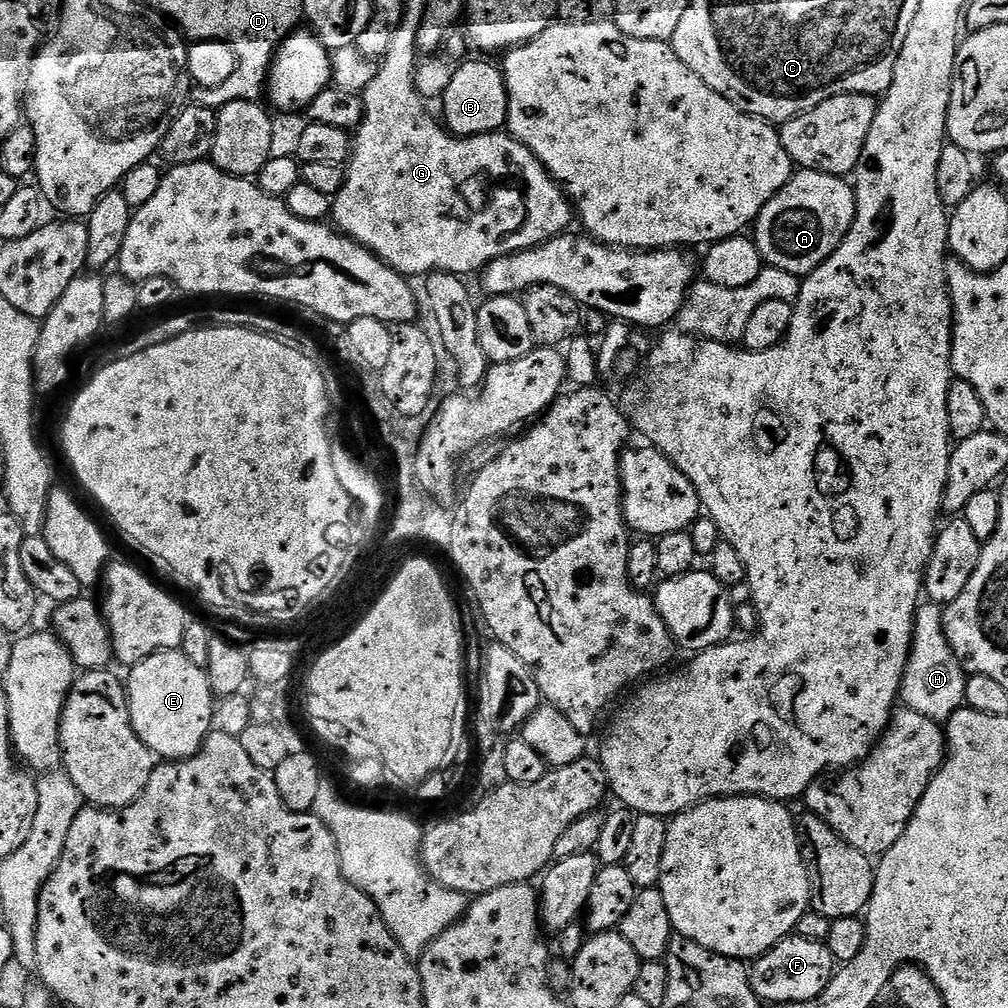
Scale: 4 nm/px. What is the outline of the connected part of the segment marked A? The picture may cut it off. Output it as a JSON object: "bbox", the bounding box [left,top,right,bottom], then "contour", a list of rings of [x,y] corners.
{"bbox":[754,171,856,277],"contour":[[[793,171],[790,179],[762,206],[755,218],[754,239],[765,265],[805,277],[816,269],[850,230],[856,213],[856,194],[847,179],[831,172]]]}

